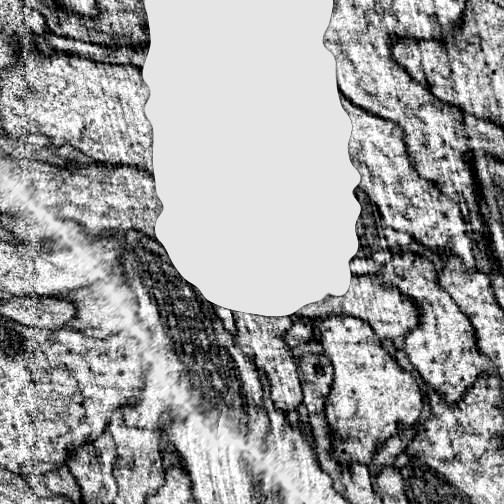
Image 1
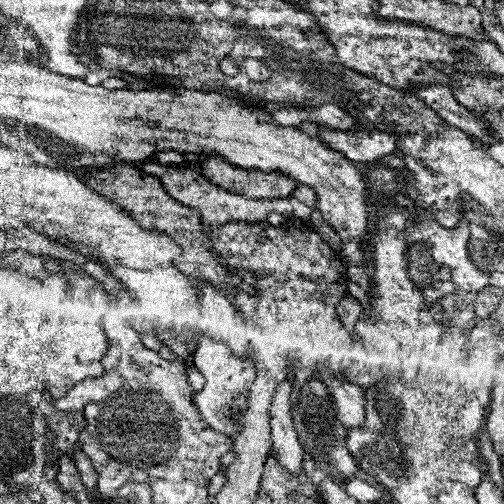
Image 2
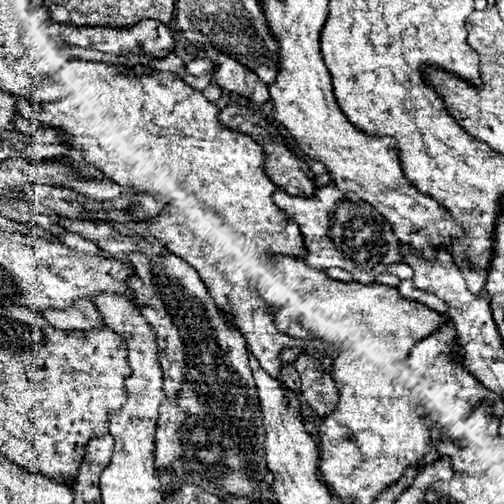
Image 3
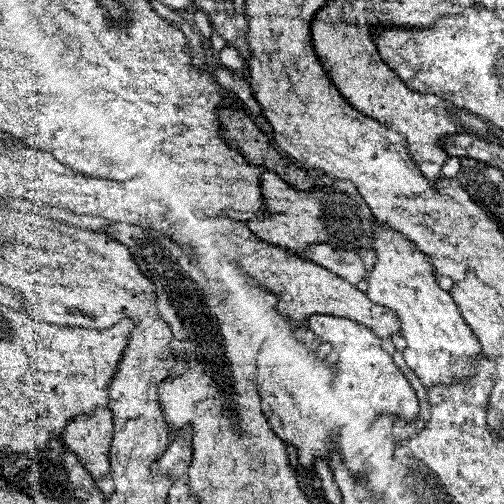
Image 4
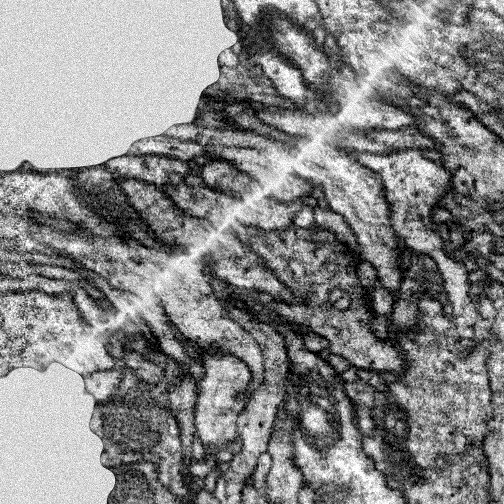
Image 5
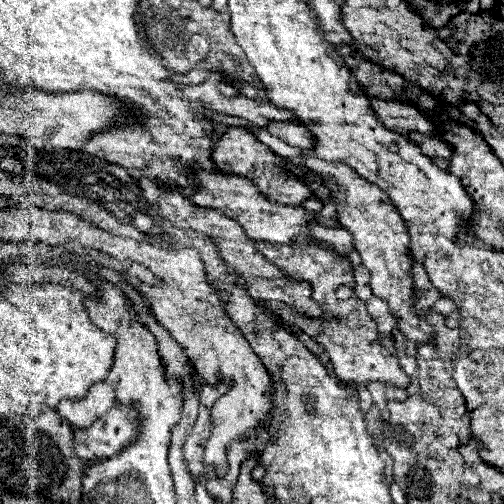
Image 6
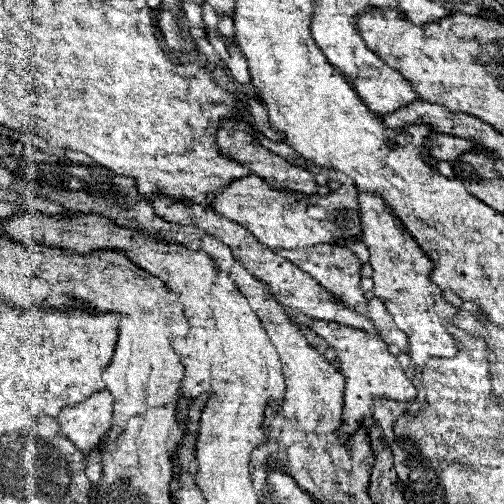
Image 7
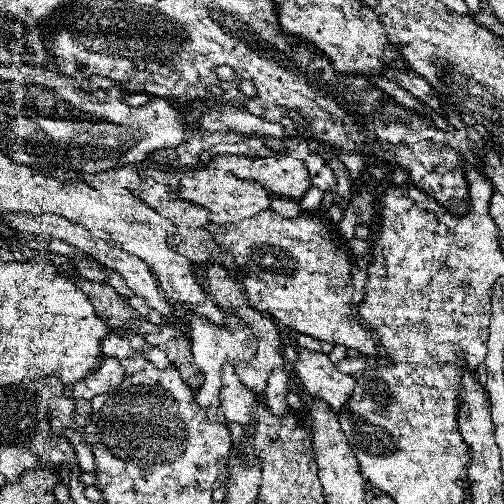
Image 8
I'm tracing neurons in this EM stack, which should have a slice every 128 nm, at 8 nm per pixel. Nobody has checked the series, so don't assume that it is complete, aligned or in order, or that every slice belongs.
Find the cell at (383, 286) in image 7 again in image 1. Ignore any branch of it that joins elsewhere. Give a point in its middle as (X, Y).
(444, 350)

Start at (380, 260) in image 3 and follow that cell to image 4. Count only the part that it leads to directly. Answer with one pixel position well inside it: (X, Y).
(338, 214)

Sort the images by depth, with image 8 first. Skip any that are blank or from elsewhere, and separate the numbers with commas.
8, 2, 5, 6, 7, 4, 1, 3

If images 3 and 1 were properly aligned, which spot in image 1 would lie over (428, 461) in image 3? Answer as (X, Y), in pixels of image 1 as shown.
(419, 442)

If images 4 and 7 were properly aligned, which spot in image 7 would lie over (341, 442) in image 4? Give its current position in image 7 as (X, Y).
(335, 438)

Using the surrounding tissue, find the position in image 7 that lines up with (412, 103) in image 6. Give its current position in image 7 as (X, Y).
(412, 103)

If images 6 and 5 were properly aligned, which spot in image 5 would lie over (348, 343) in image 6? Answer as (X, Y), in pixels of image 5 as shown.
(354, 337)

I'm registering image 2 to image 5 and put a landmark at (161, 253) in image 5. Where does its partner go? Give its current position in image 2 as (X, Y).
(156, 244)

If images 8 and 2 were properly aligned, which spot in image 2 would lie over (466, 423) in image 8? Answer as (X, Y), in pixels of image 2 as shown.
(463, 428)

